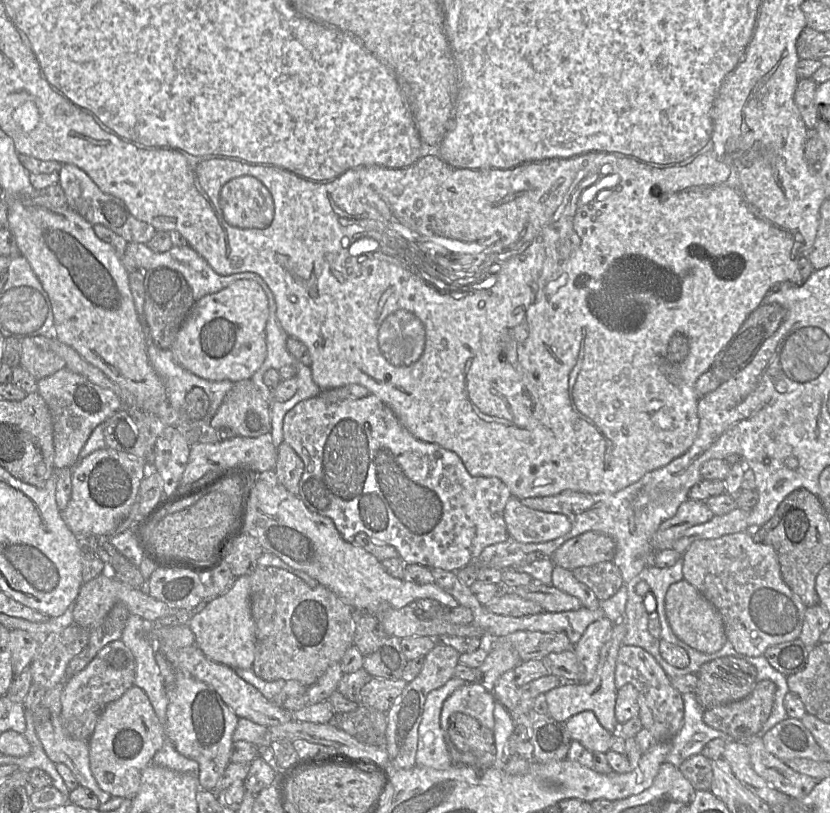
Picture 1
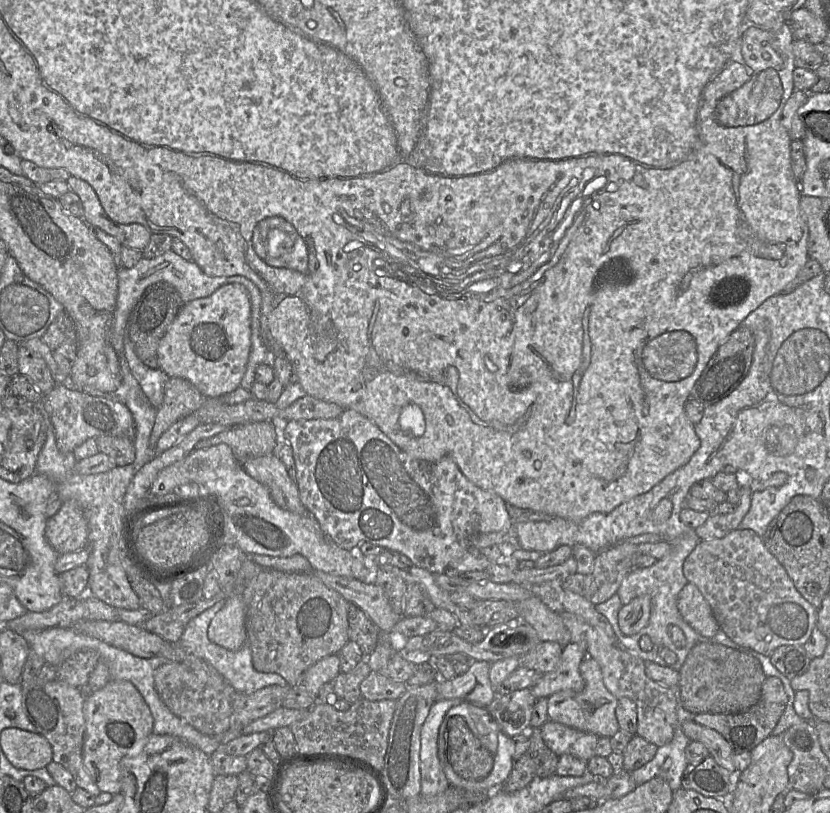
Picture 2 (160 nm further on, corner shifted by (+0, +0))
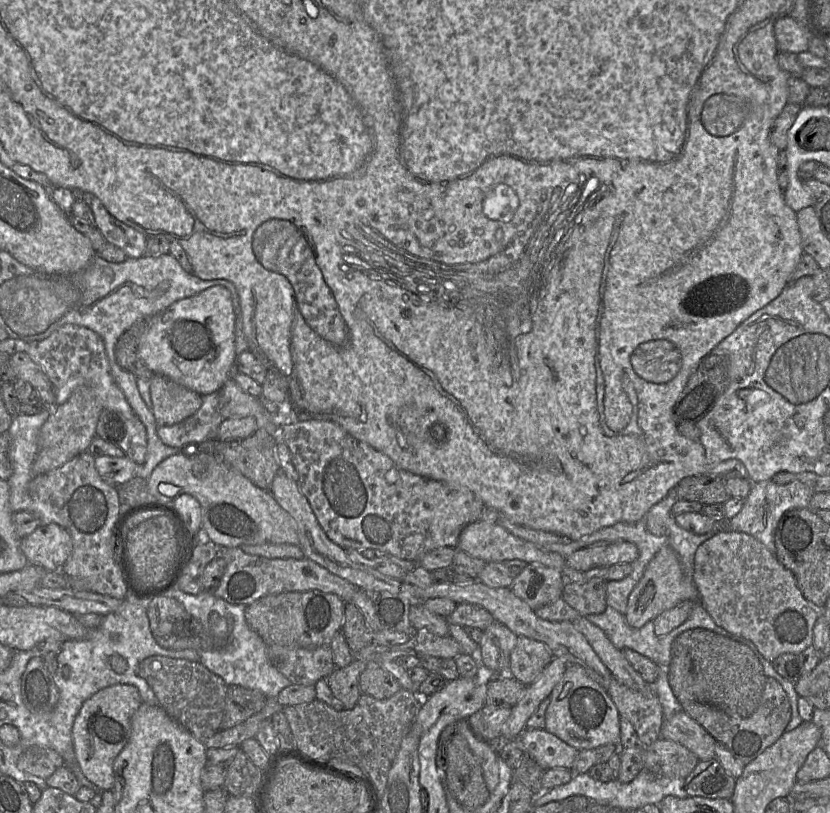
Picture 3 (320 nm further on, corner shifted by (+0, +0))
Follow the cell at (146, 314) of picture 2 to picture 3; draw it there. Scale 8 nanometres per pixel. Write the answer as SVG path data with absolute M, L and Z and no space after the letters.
M141 318L127 329L118 339L114 348L117 364L134 374L136 378L151 380L155 373L138 357L138 344L142 335L148 330L151 318Z

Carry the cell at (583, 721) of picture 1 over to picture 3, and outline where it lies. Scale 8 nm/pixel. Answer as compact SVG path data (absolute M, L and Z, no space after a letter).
M525 729L519 737L525 754L532 757L544 769L566 768L572 770L579 750L543 729Z

